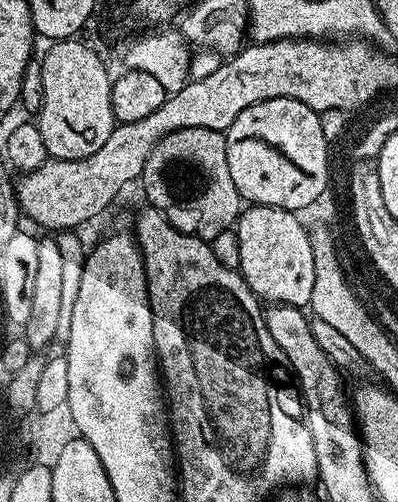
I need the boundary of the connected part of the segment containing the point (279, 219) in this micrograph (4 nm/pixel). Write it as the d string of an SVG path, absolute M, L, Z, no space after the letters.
M249 206L236 220L240 254L239 272L257 300L268 305L285 303L307 308L314 293L314 249L309 228L300 224L301 216L281 207Z

